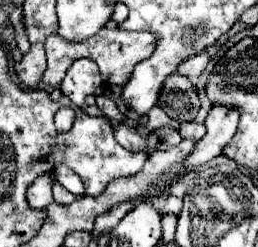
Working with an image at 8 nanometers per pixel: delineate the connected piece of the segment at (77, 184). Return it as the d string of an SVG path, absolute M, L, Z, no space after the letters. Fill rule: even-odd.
M59 165L57 169L53 169L53 177L55 177L55 181L59 181L67 191L71 191L71 193L76 196L83 195L85 189L83 182L69 167Z

